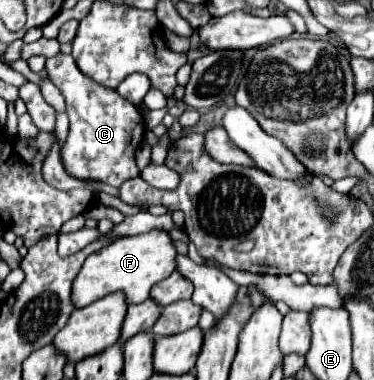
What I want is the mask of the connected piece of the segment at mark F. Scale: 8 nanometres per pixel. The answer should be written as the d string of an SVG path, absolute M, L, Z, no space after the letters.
M152 229L134 237L120 237L110 245L102 247L100 251L92 253L84 261L72 285L72 301L78 307L86 307L88 303L94 303L100 297L122 289L126 293L128 303L142 303L150 297L152 285L160 283L176 269L176 257L178 251L174 247L174 239L164 233L164 229Z

